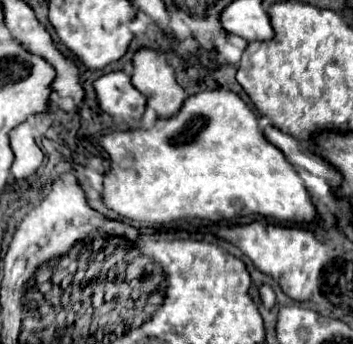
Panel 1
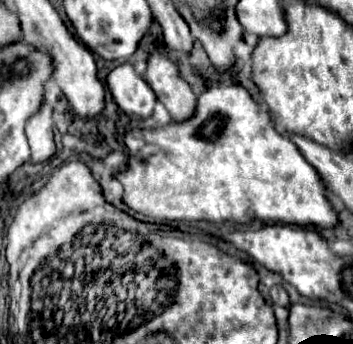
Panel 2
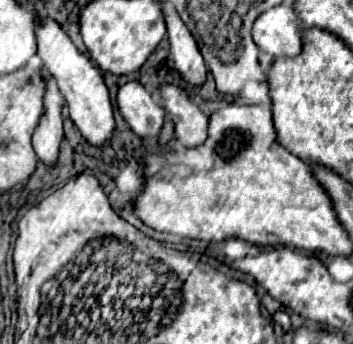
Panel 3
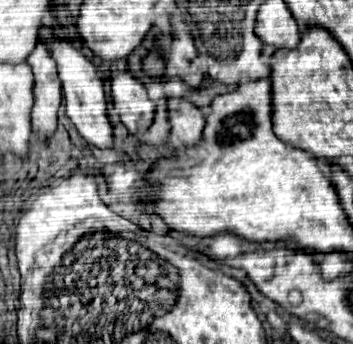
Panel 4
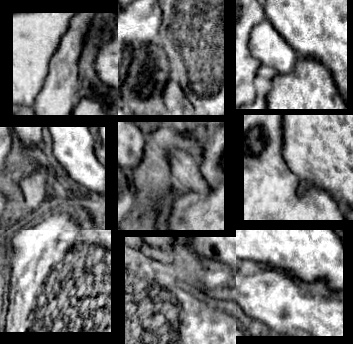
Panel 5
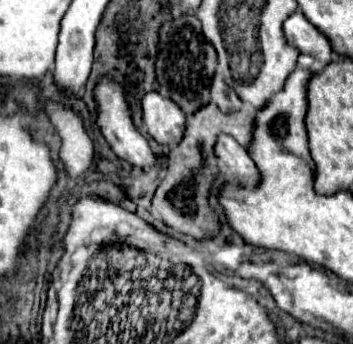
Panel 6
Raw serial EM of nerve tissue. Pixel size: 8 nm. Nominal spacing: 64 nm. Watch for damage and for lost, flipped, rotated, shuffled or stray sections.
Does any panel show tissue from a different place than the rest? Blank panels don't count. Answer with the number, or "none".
none

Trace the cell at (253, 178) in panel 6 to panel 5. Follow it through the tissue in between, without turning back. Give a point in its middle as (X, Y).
(185, 168)

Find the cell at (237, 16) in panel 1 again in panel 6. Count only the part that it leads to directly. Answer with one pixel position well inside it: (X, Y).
(309, 40)

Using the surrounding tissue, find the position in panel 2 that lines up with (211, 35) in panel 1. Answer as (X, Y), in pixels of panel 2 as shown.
(218, 29)

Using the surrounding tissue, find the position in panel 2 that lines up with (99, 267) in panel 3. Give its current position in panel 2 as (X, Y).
(94, 251)

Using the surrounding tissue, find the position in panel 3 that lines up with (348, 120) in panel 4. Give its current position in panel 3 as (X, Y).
(349, 132)

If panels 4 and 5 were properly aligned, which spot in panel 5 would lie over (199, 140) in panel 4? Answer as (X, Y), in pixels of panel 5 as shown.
(189, 176)

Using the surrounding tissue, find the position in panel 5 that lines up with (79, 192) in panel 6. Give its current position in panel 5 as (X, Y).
(40, 221)

